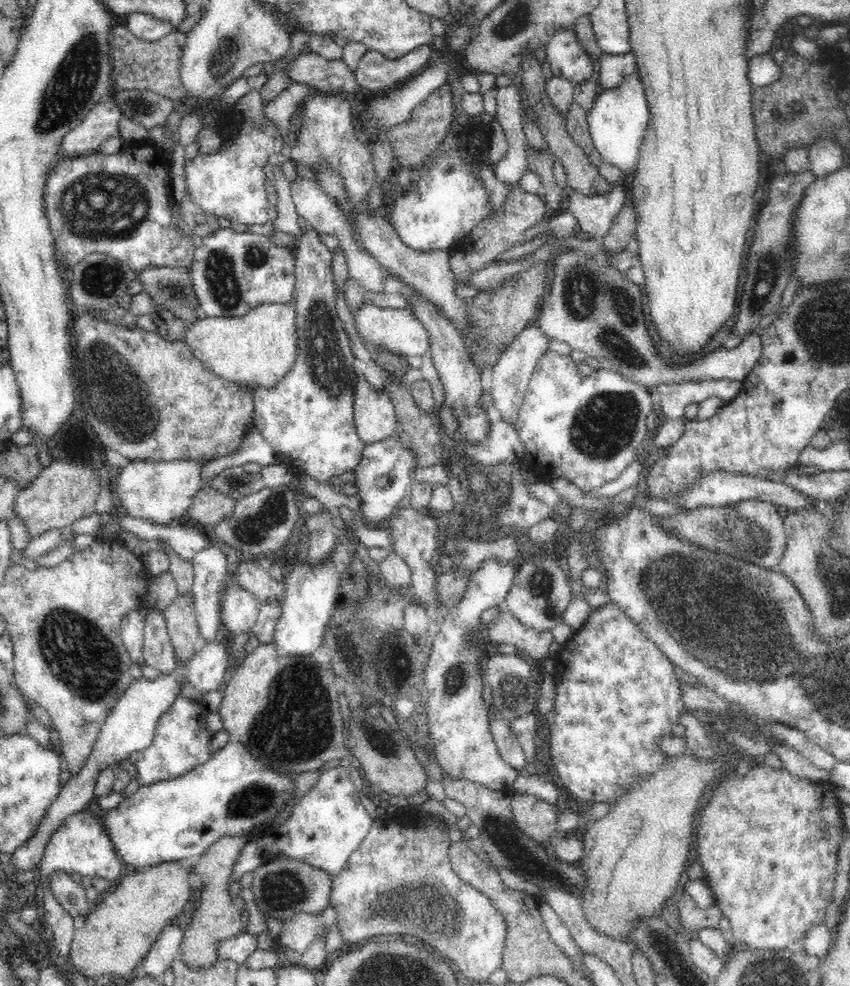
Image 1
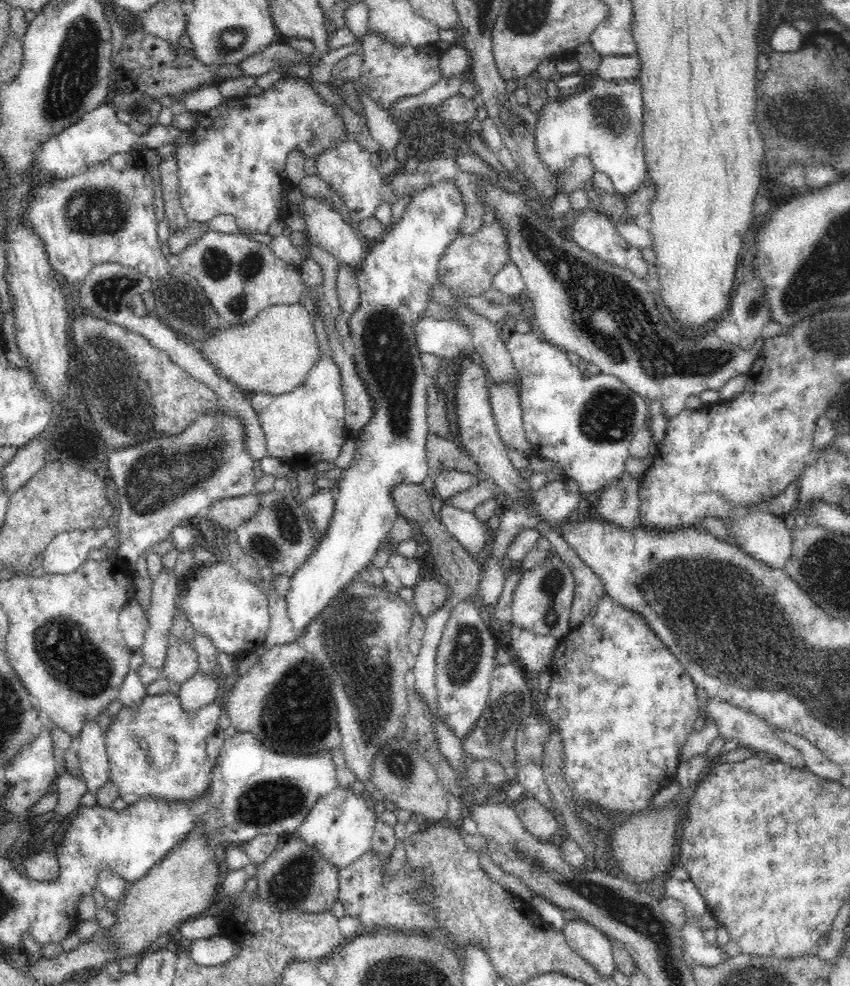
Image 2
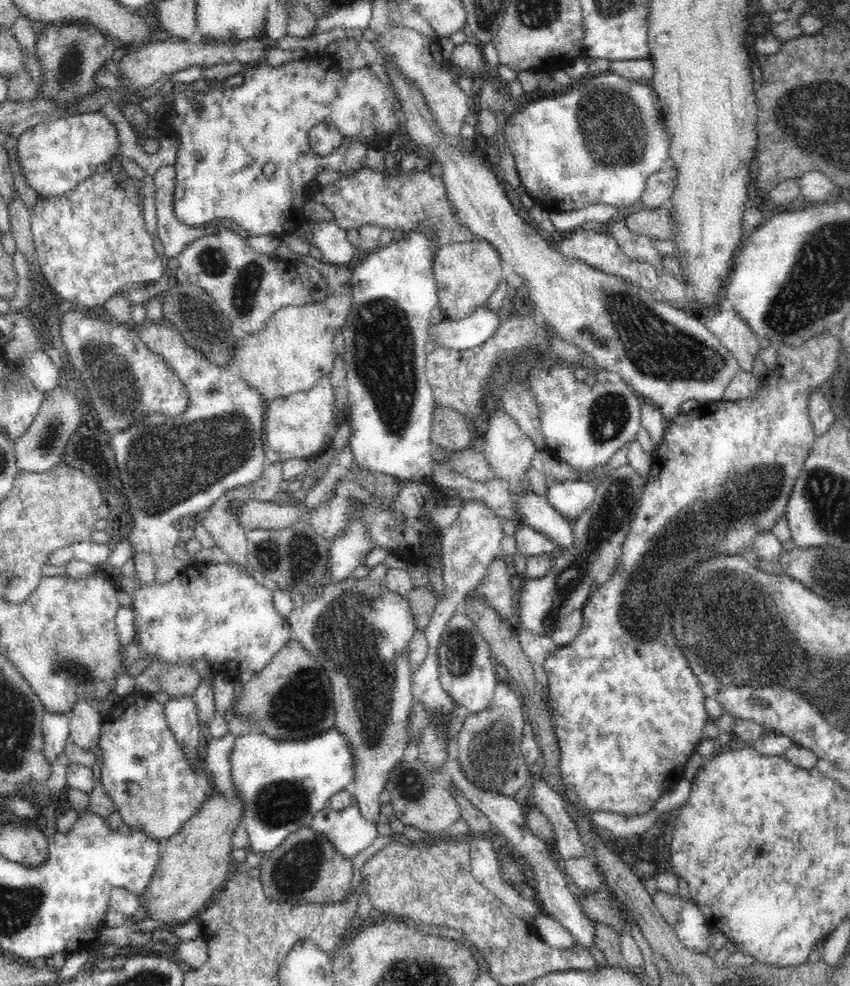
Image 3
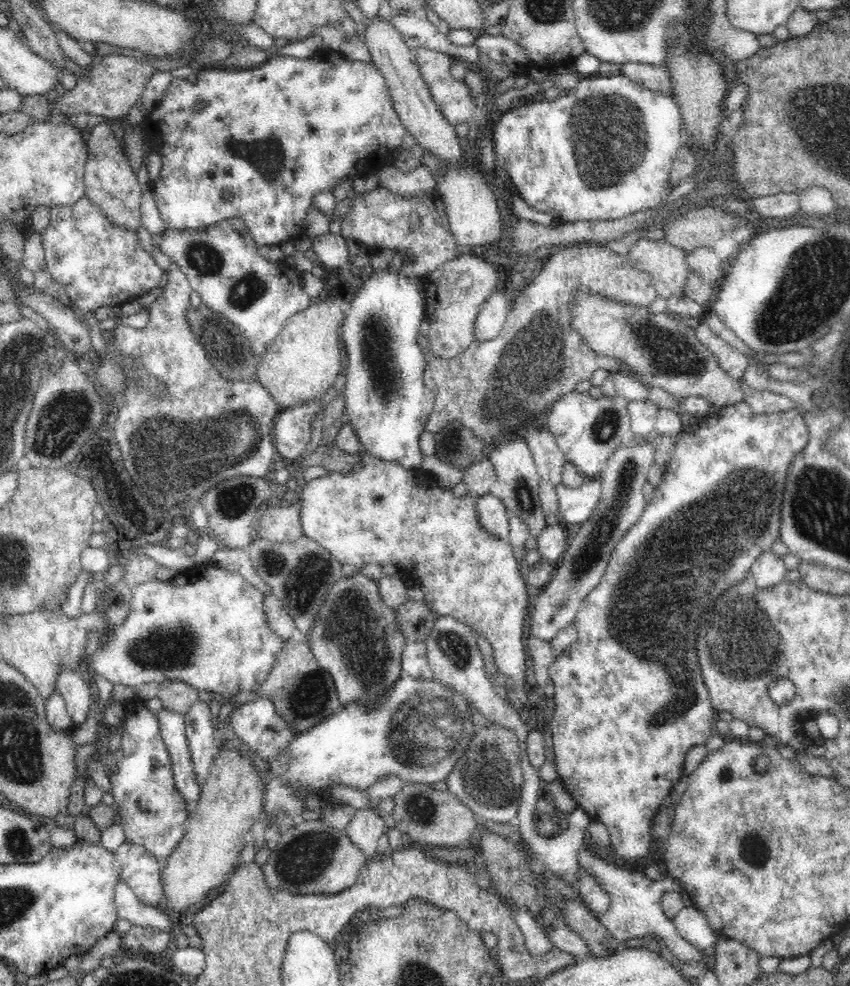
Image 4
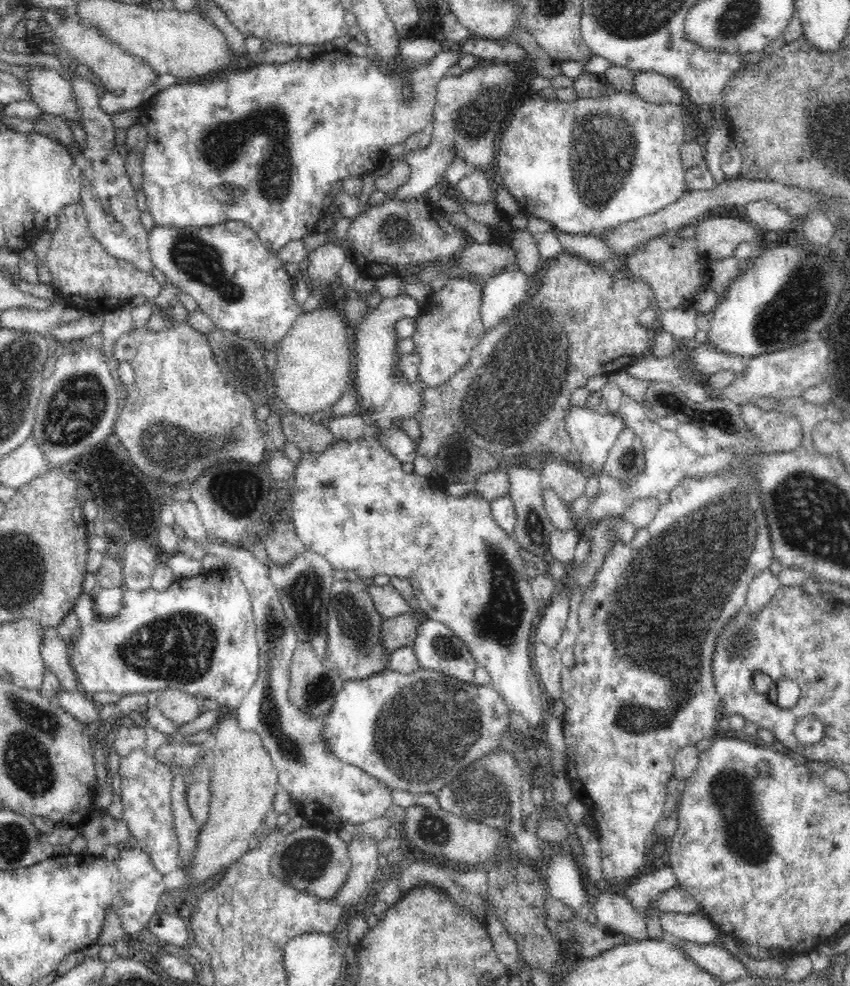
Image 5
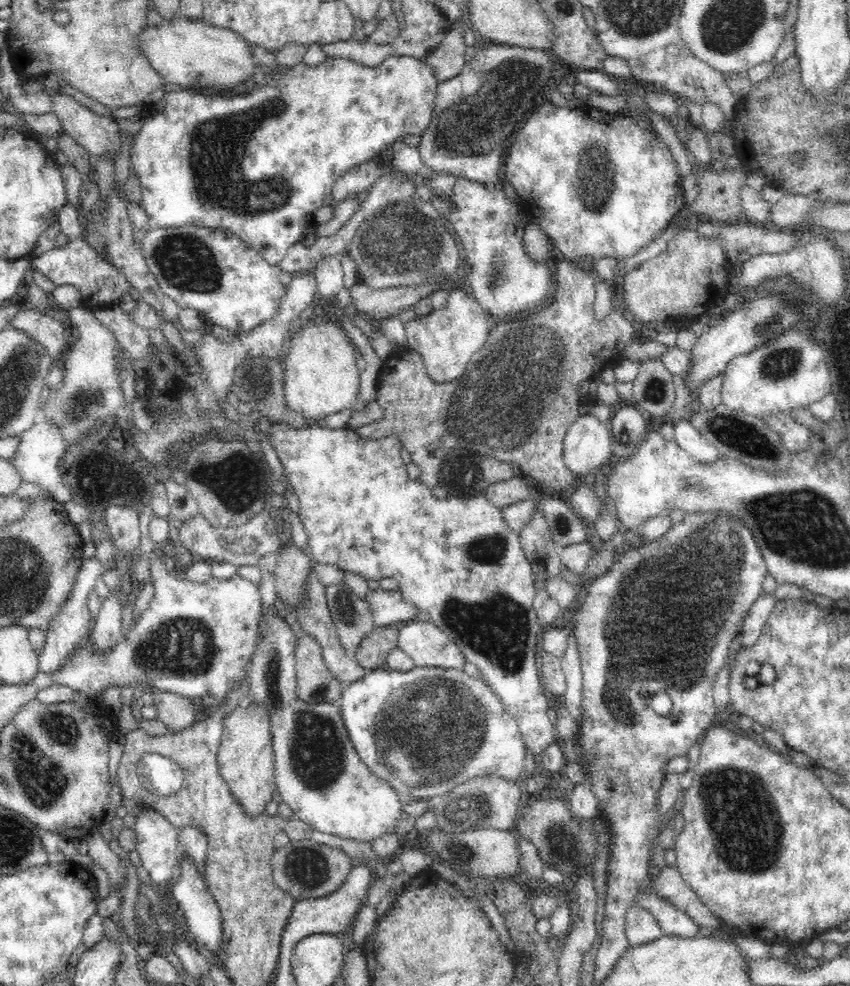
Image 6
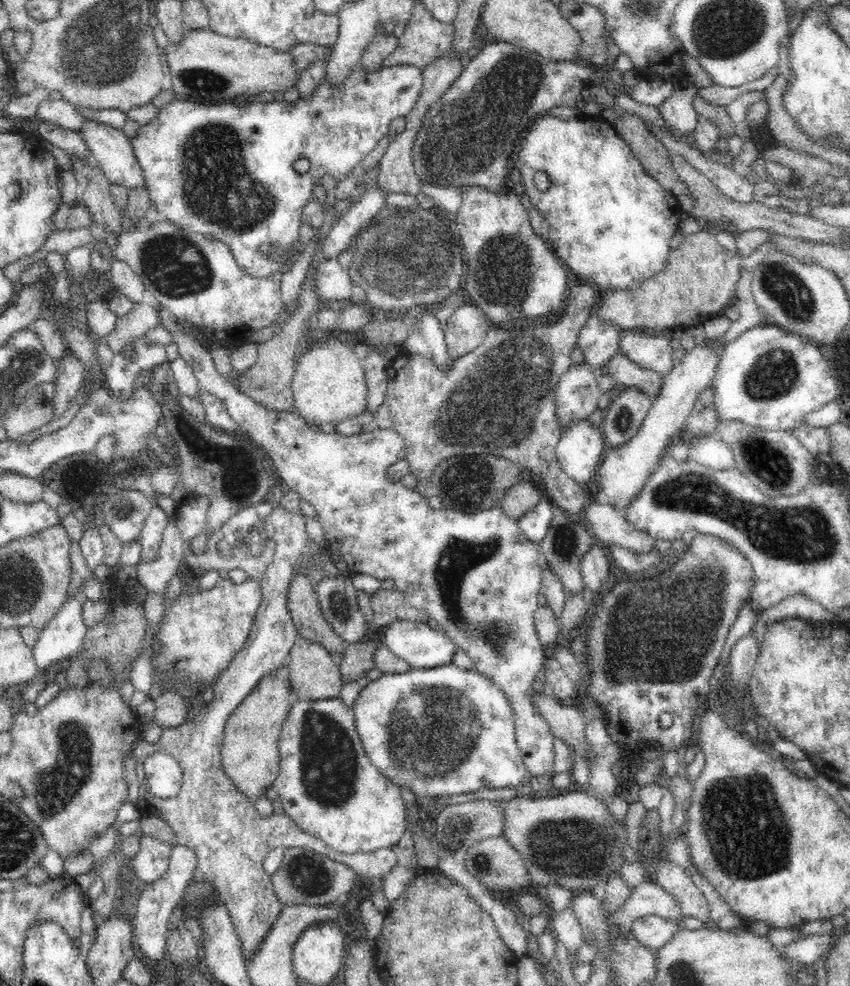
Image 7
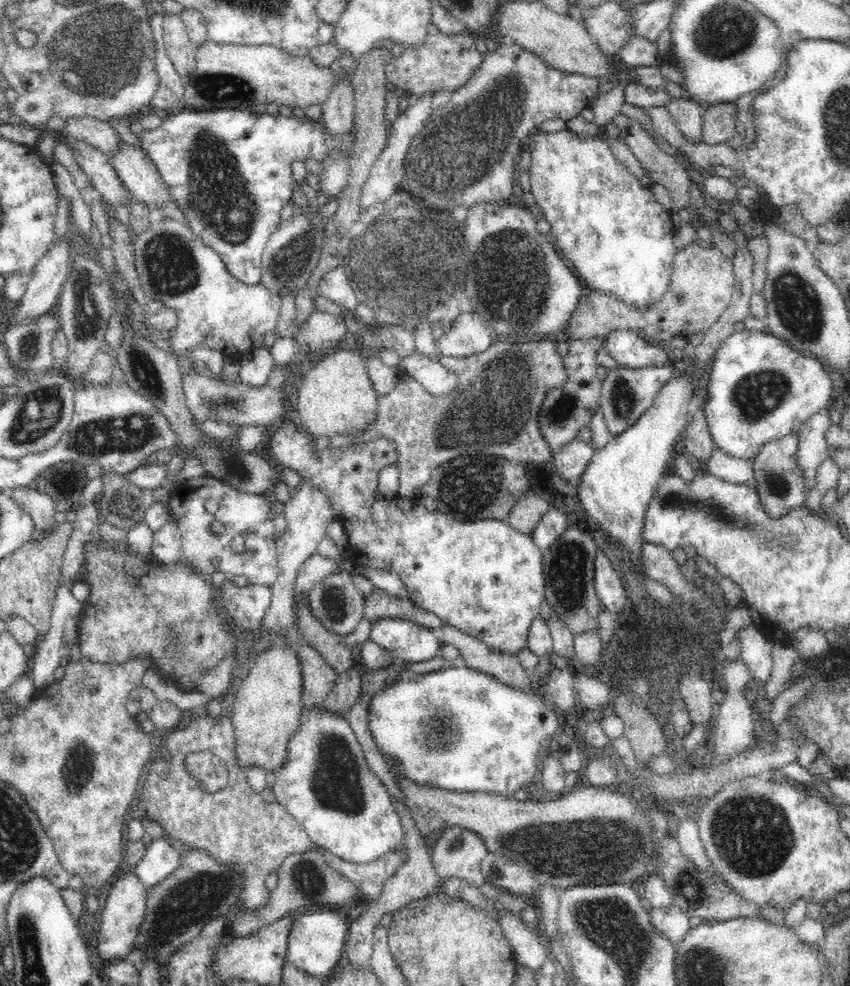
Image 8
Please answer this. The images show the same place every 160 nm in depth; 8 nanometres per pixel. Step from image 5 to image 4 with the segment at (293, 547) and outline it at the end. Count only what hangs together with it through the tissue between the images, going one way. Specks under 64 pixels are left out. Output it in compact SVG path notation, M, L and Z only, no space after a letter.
M300 501L286 508L265 506L258 525L258 536L274 543L298 540L298 537L303 535L298 510L302 510Z

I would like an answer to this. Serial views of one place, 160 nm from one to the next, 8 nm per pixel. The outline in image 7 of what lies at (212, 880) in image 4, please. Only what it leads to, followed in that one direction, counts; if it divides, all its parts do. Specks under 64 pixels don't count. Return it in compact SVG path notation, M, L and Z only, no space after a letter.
M280 668L280 670L282 671L278 673L276 673L276 669L270 671L260 679L260 682L252 689L252 692L245 696L244 700L234 709L223 734L224 742L222 742L220 752L224 772L236 784L240 792L252 802L255 802L260 795L265 794L266 789L272 786L274 779L278 776L280 764L278 740L280 731L282 731L284 722L288 719L288 712L292 708L292 702L296 699L292 692L288 675L286 673L283 674L283 668Z

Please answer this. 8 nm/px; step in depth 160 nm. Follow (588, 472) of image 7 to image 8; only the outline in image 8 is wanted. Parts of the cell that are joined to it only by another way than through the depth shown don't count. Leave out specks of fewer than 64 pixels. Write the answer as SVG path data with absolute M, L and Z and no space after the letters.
M577 438L566 444L558 453L554 453L554 463L556 469L565 482L580 481L584 472L591 464L592 458L596 454L594 445L580 442Z

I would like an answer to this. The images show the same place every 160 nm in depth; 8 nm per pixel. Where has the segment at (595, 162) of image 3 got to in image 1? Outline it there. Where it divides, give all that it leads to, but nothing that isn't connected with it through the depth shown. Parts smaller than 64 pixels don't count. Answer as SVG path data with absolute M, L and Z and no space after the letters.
M638 72L629 73L622 84L610 91L599 90L592 108L586 113L590 138L603 162L620 168L622 176L631 176L637 168L640 146L647 134L650 116L646 92Z

